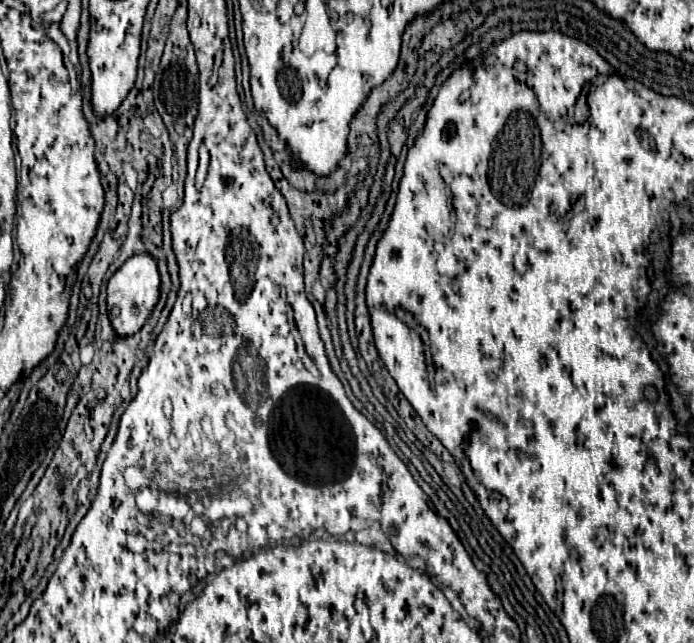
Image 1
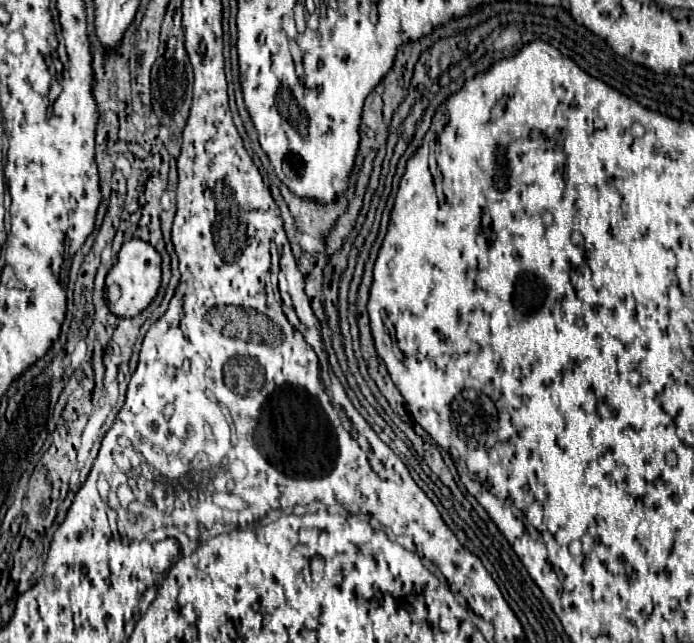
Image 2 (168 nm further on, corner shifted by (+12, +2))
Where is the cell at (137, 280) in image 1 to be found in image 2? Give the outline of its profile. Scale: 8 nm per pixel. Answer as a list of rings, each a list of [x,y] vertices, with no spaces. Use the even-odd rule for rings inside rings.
[[[137,238],[125,242],[119,250],[115,266],[111,268],[105,280],[105,284],[117,284],[121,288],[121,296],[111,306],[111,312],[121,318],[133,318],[141,314],[149,306],[149,302],[155,298],[159,290],[159,282],[161,282],[161,256],[157,254],[157,250]]]

